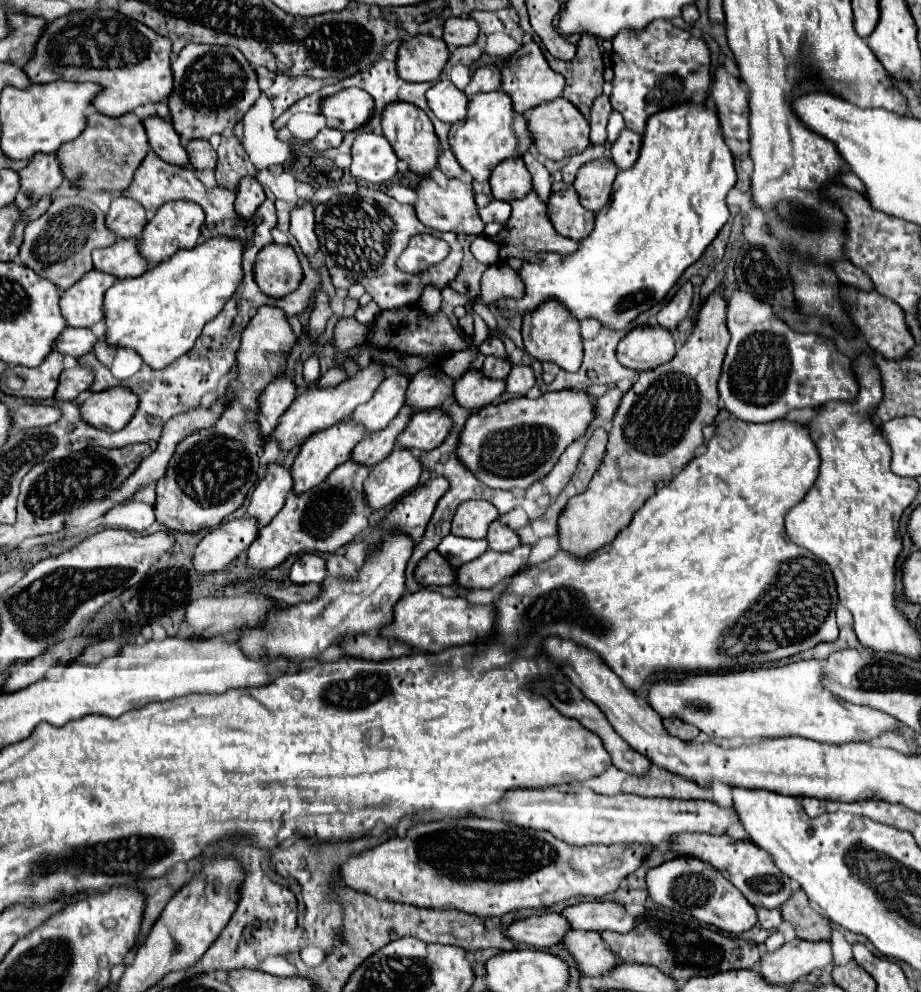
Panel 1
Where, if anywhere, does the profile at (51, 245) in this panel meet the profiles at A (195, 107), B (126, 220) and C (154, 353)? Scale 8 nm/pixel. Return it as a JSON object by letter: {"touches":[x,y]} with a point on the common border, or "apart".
{"A":"apart","B":{"touches":[108,228]},"C":"apart"}

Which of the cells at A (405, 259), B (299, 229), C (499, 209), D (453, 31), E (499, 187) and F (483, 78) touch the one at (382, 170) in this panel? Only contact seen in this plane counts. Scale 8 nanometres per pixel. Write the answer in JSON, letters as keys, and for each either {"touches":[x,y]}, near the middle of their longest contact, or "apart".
{"A":"apart","B":"apart","C":"apart","D":"apart","E":"apart","F":"apart"}

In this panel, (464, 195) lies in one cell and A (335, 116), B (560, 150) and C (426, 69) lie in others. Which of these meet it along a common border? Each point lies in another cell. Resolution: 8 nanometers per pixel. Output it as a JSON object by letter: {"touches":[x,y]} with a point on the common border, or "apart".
{"A":"apart","B":"apart","C":"apart"}

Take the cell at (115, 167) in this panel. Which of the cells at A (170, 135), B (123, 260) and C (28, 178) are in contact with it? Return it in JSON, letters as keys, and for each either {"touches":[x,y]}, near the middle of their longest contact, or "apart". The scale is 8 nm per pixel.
{"A":{"touches":[146,134]},"B":"apart","C":{"touches":[60,168]}}

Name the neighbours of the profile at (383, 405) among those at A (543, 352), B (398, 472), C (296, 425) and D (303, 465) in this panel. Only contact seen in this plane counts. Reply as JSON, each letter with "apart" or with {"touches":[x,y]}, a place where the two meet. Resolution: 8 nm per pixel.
{"A":"apart","B":"apart","C":{"touches":[368,400]},"D":{"touches":[358,424]}}

